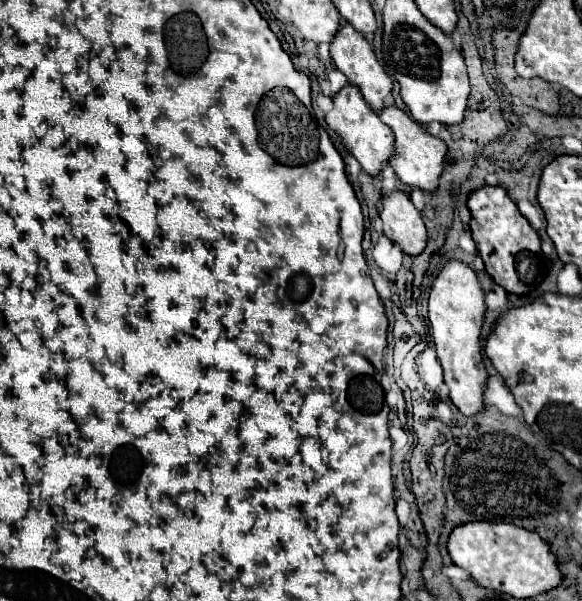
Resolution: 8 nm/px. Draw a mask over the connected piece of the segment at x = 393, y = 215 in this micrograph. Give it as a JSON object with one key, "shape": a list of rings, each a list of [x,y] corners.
{"shape":[[[392,192],[382,196],[380,218],[384,222],[384,234],[402,248],[404,254],[418,256],[426,248],[428,236],[420,212],[404,192]]]}

